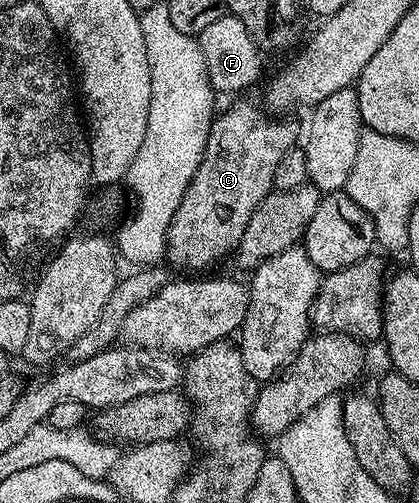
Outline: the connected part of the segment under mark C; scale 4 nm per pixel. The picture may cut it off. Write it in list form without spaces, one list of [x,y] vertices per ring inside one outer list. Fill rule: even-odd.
[[[235,102],[224,114],[222,111],[212,121],[201,164],[169,224],[165,258],[177,269],[191,270],[187,272],[207,272],[214,262],[219,262],[222,258],[230,259],[234,255],[241,236],[245,236],[245,228],[253,212],[261,204],[261,200],[265,200],[268,194],[272,193],[277,163],[281,161],[281,156],[296,149],[298,142],[295,141],[298,138],[300,141],[301,126],[290,122],[287,119],[290,117],[272,116],[262,105],[260,106],[255,102]]]

